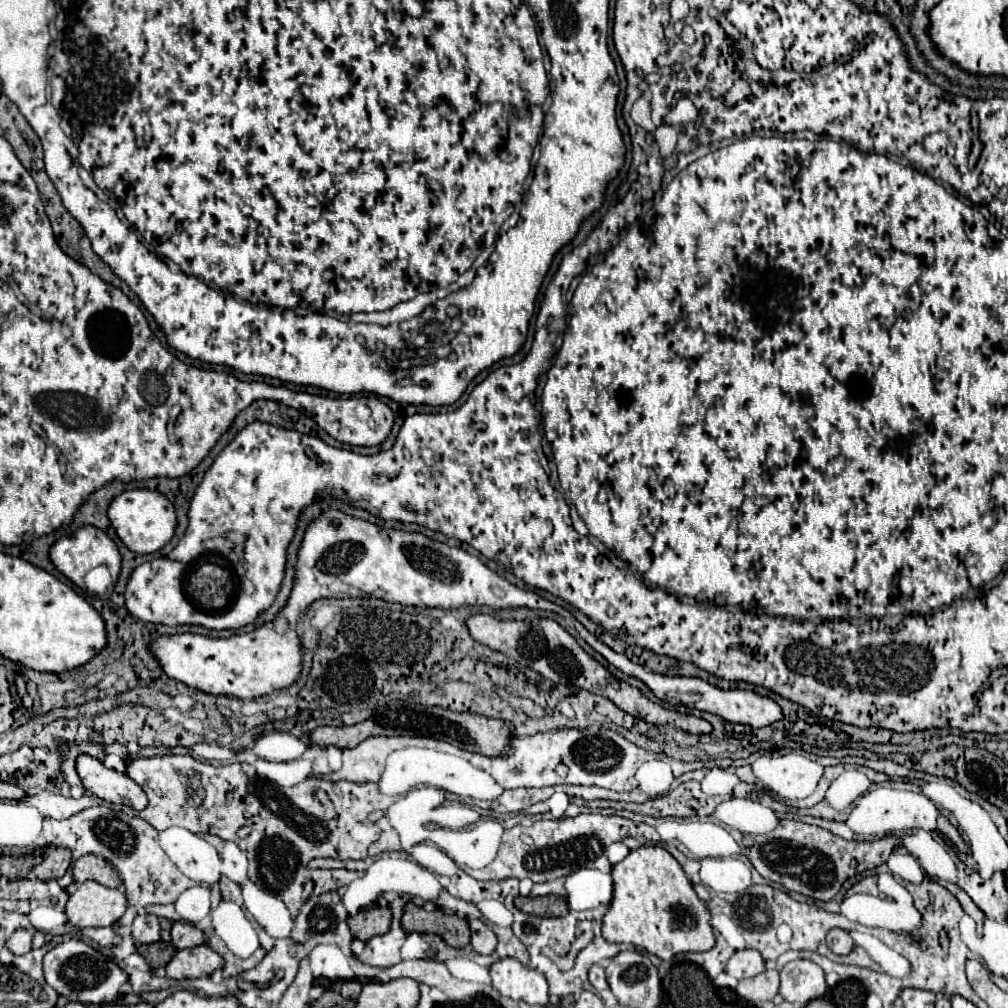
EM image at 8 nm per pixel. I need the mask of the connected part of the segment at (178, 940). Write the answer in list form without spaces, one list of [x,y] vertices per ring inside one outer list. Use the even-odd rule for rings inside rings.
[[[174,922],[172,926],[172,946],[176,950],[184,950],[184,948],[194,948],[204,944],[204,934],[188,924],[188,922]]]

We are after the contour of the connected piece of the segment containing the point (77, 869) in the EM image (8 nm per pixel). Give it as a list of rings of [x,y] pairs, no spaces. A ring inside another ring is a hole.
[[[86,854],[86,856],[78,858],[72,866],[72,874],[74,874],[74,882],[96,880],[108,888],[120,886],[120,878],[118,878],[116,870],[104,858],[98,858],[94,854]]]

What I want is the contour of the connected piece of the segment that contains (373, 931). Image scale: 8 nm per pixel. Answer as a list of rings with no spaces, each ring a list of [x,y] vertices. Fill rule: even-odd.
[[[372,906],[348,918],[348,928],[354,934],[354,938],[366,942],[372,936],[386,934],[386,930],[390,930],[390,918],[392,918],[392,912],[388,908]]]

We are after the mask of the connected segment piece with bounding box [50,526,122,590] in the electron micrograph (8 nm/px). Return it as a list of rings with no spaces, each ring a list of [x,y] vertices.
[[[84,526],[80,528],[76,534],[70,534],[70,536],[62,536],[52,548],[50,548],[50,558],[54,562],[54,566],[66,576],[70,578],[78,588],[86,590],[84,586],[84,576],[88,570],[92,570],[94,566],[108,566],[110,574],[112,574],[112,580],[116,582],[118,576],[120,576],[120,570],[122,570],[122,556],[120,556],[120,550],[116,546],[116,542],[112,538],[108,538],[102,530],[94,528],[94,526]]]

